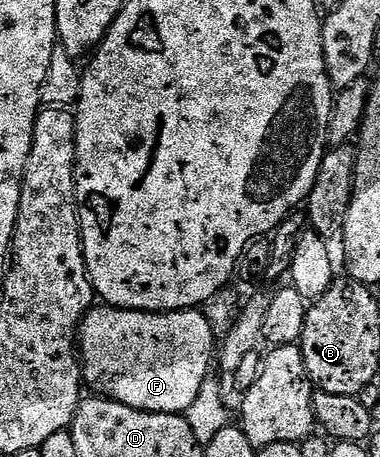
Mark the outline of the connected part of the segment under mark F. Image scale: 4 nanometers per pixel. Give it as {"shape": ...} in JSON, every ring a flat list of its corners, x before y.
{"shape":[[94,306,85,313,79,329,79,359,83,365,83,380,86,385,94,388,98,397,107,400,118,400,120,404,131,406,144,412,171,412,174,414,188,413,190,406,199,398,199,390,203,382,211,374,211,365,215,360,215,337,211,322,207,322,204,311,186,310,183,312,132,312,129,308,112,306]]}

